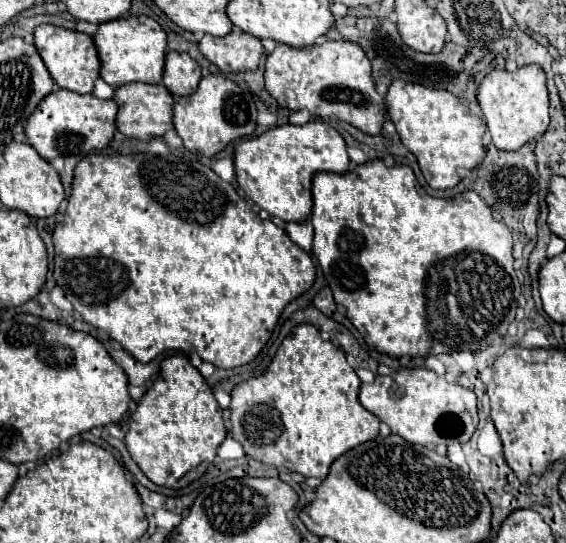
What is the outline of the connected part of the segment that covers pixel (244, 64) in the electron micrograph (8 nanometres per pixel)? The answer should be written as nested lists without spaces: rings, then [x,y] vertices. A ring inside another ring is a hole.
[[[231,31],[225,37],[205,35],[199,41],[199,51],[223,73],[253,71],[263,55],[263,45],[249,33]]]

